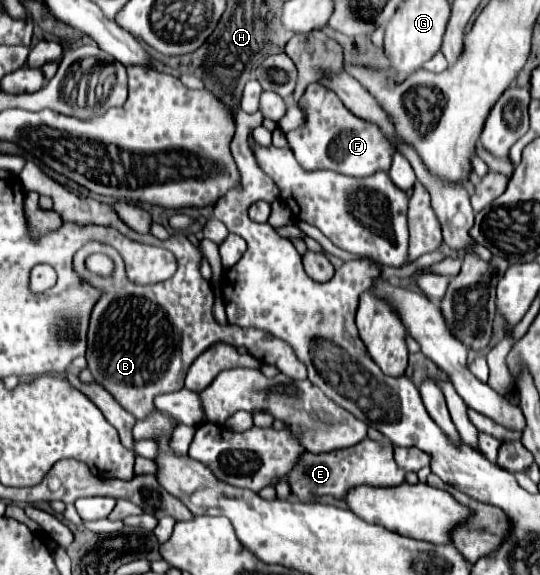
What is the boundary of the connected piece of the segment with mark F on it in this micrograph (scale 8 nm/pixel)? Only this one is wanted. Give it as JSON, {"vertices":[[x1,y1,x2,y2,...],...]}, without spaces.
{"vertices":[[310,85,300,101,306,105,306,125,302,129,290,131,286,139,302,169,328,169,348,177,370,177,376,171,386,171,390,167,390,153,394,153,394,149,386,145,386,137,378,133,376,125,354,117,342,105,342,101,338,101,334,91,314,89,314,85]]}

